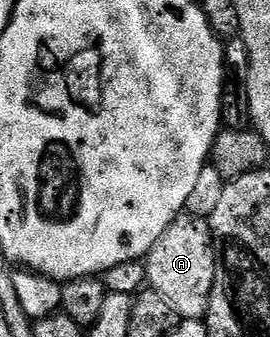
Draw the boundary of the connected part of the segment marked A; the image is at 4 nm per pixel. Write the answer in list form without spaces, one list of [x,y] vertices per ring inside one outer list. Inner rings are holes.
[[[183,214],[171,222],[168,230],[164,230],[164,234],[160,234],[156,246],[152,246],[152,250],[144,257],[149,287],[159,292],[173,306],[175,313],[182,320],[202,320],[209,313],[210,299],[214,297],[214,286],[218,283],[220,275],[220,256],[215,244],[214,234],[203,217]]]

